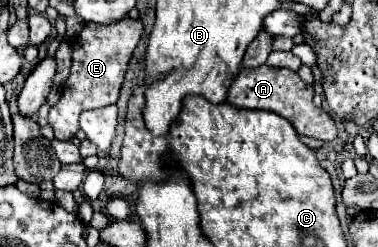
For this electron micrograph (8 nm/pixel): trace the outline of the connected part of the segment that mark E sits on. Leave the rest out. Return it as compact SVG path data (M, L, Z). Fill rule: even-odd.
M129 16L113 24L87 22L83 30L71 40L73 50L71 76L61 88L59 102L49 110L49 124L53 126L53 120L77 120L83 110L115 104L119 98L123 76L127 72L129 58L133 56L133 50L139 44L141 34L143 34L141 20L133 20Z

